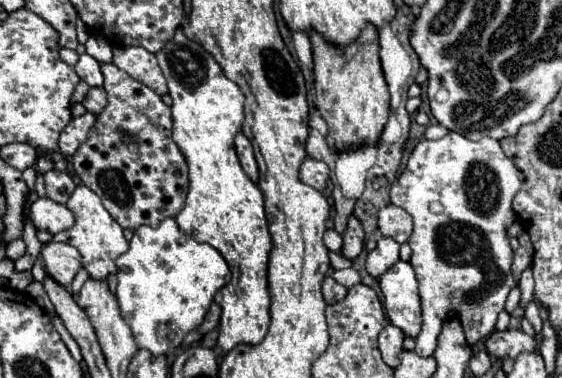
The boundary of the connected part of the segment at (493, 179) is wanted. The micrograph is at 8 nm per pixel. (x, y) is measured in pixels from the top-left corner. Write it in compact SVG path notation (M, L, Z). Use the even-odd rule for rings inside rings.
M448 132L440 140L420 140L412 150L404 172L396 178L390 190L392 204L404 208L414 220L414 232L408 240L412 248L412 266L420 284L422 300L422 330L416 338L414 352L418 356L432 356L442 324L458 318L466 336L466 346L474 346L488 338L496 328L496 318L504 310L510 290L516 286L512 276L512 248L506 226L514 222L512 198L520 190L518 168L504 154L494 138L472 142L456 132Z

